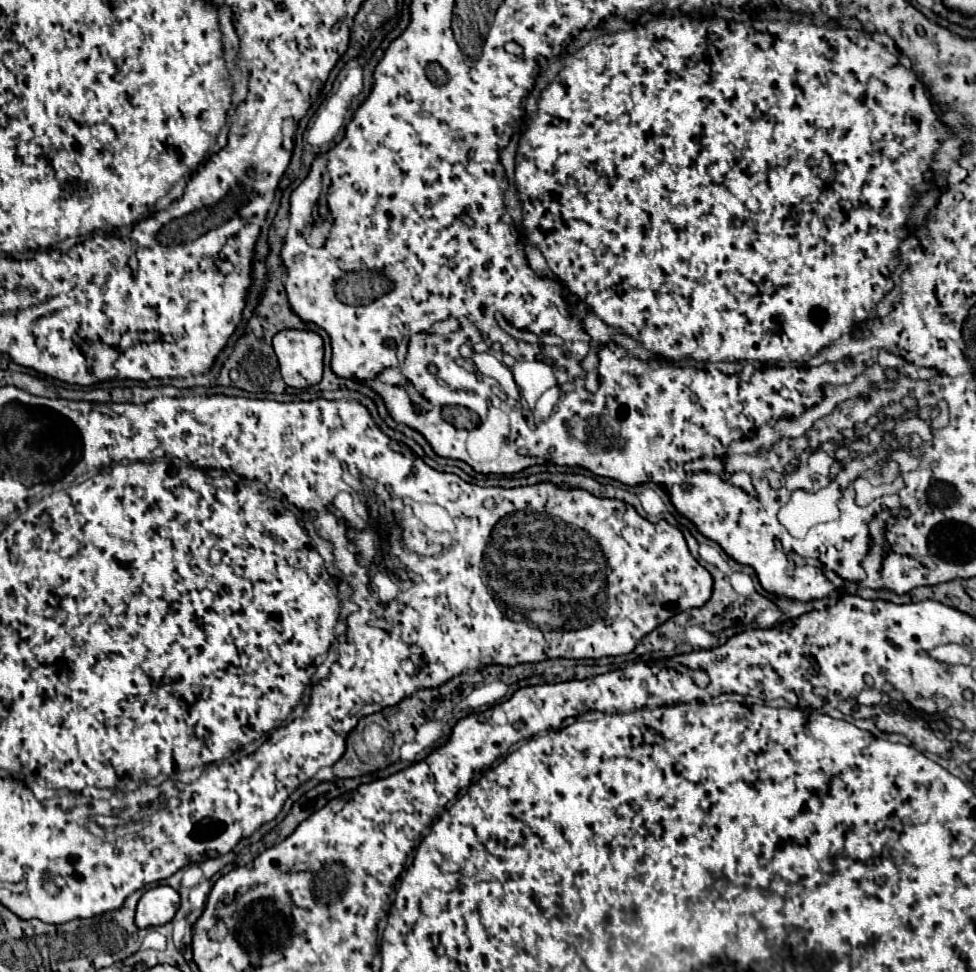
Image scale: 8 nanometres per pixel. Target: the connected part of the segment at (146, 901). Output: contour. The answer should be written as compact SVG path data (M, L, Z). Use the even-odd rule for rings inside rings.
M157 885L143 893L135 911L135 925L139 929L165 925L179 909L179 893L169 885Z

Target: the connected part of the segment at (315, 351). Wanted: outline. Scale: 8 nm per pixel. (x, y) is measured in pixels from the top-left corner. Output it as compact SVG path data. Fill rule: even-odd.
M285 329L273 337L283 381L303 389L317 385L323 377L323 339L313 331Z

